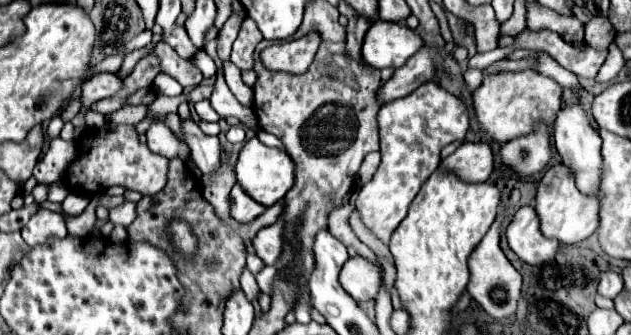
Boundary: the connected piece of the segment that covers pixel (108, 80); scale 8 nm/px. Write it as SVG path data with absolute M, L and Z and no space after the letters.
M99 74L91 80L87 80L83 84L83 92L81 92L81 110L79 114L71 120L75 128L83 128L85 126L85 114L89 112L91 104L101 100L101 98L109 98L115 96L119 90L123 88L123 80L113 76L113 74Z

